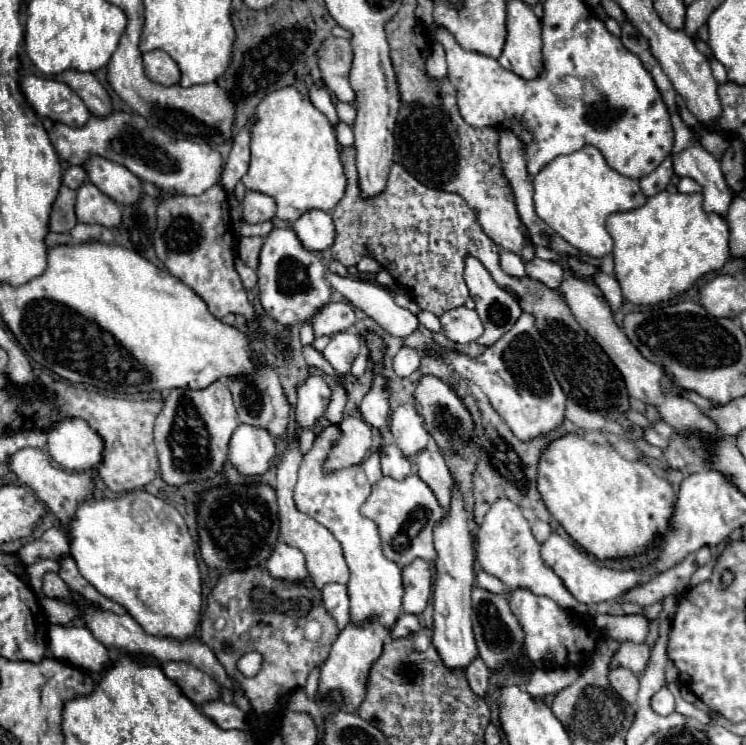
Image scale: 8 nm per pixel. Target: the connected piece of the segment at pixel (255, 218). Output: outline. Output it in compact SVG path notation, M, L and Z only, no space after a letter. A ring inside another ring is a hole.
M246 192L244 204L242 204L242 216L248 224L272 220L274 214L276 214L276 202L272 196L262 192Z

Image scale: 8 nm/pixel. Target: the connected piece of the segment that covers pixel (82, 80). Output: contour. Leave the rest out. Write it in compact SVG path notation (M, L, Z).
M66 70L56 76L56 80L66 82L88 106L88 110L98 116L106 118L108 114L114 112L114 106L110 102L108 92L102 88L102 84L96 80L94 74L90 72L76 72L76 70Z

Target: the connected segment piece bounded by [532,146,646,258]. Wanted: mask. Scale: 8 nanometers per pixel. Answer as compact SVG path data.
M584 146L572 154L548 162L532 180L536 214L574 248L604 258L612 252L612 238L606 232L606 218L620 210L634 210L646 202L638 180L612 170L596 146Z

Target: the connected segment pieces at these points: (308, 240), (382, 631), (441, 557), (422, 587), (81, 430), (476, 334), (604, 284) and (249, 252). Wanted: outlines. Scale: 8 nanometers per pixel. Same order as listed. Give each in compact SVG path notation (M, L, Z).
M308 210L292 224L300 242L312 250L322 252L334 242L334 224L332 216L324 210Z
M370 618L362 624L350 622L334 640L330 656L322 666L320 696L324 696L330 690L340 690L344 696L344 708L348 712L354 712L360 706L360 702L364 700L364 686L368 680L368 670L370 670L372 662L376 662L376 658L382 654L384 636L388 636L388 634L390 634L390 630L386 626L382 626L378 622L378 618Z
M458 484L452 486L450 508L444 518L436 524L434 530L434 548L438 552L436 558L436 578L434 578L434 646L444 660L444 664L452 670L466 668L476 656L476 642L472 632L472 604L470 592L474 586L474 548L468 526L468 512L464 506L464 496Z
M416 558L402 568L404 598L402 608L408 614L420 614L432 596L432 572L426 560Z
M66 418L52 426L50 456L66 470L90 470L102 460L102 438L80 418Z
M464 306L444 312L440 316L440 324L442 324L442 332L452 342L458 342L458 344L476 342L484 332L484 326L482 326L476 310L468 310Z
M598 270L596 274L592 274L590 280L602 290L602 294L604 294L604 298L608 300L610 308L612 308L612 310L618 310L620 304L622 304L622 292L620 292L618 280L616 280L614 276L610 276L610 274L600 272L600 270Z
M260 236L240 238L240 242L238 242L238 256L240 256L250 268L258 268L258 256L260 256L262 244L264 244L264 238L260 238Z

